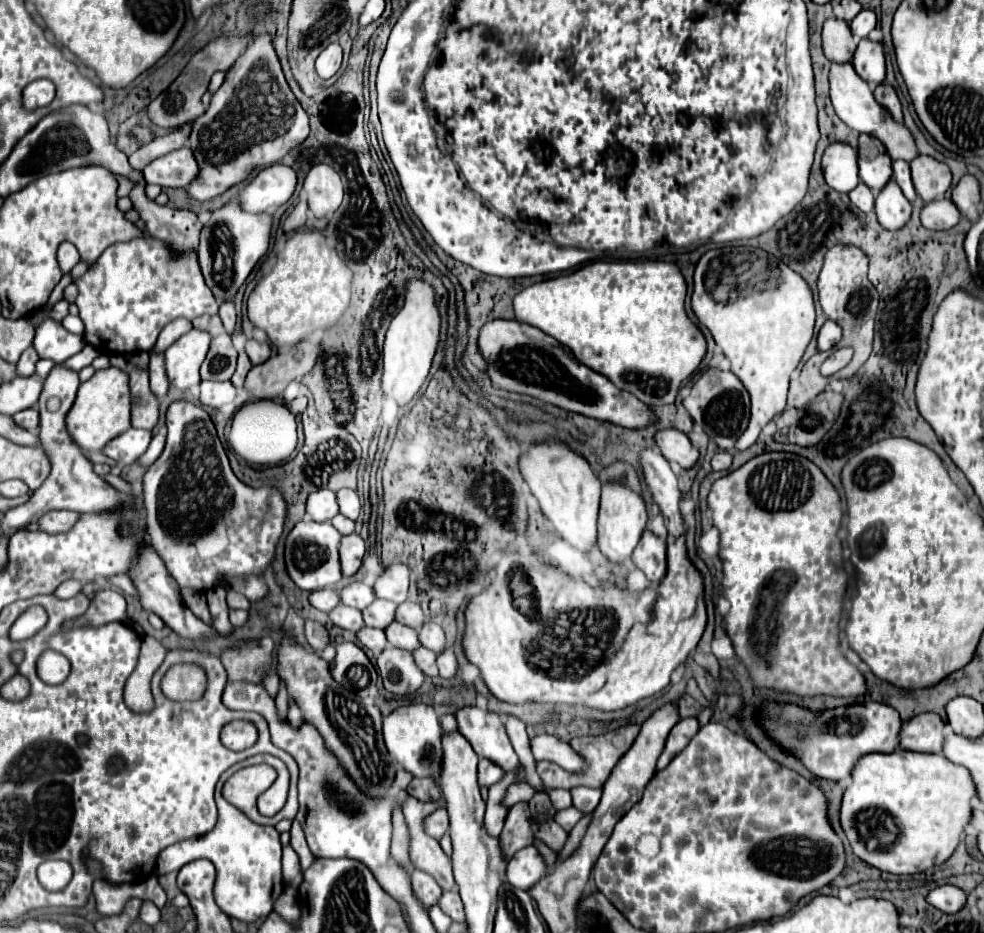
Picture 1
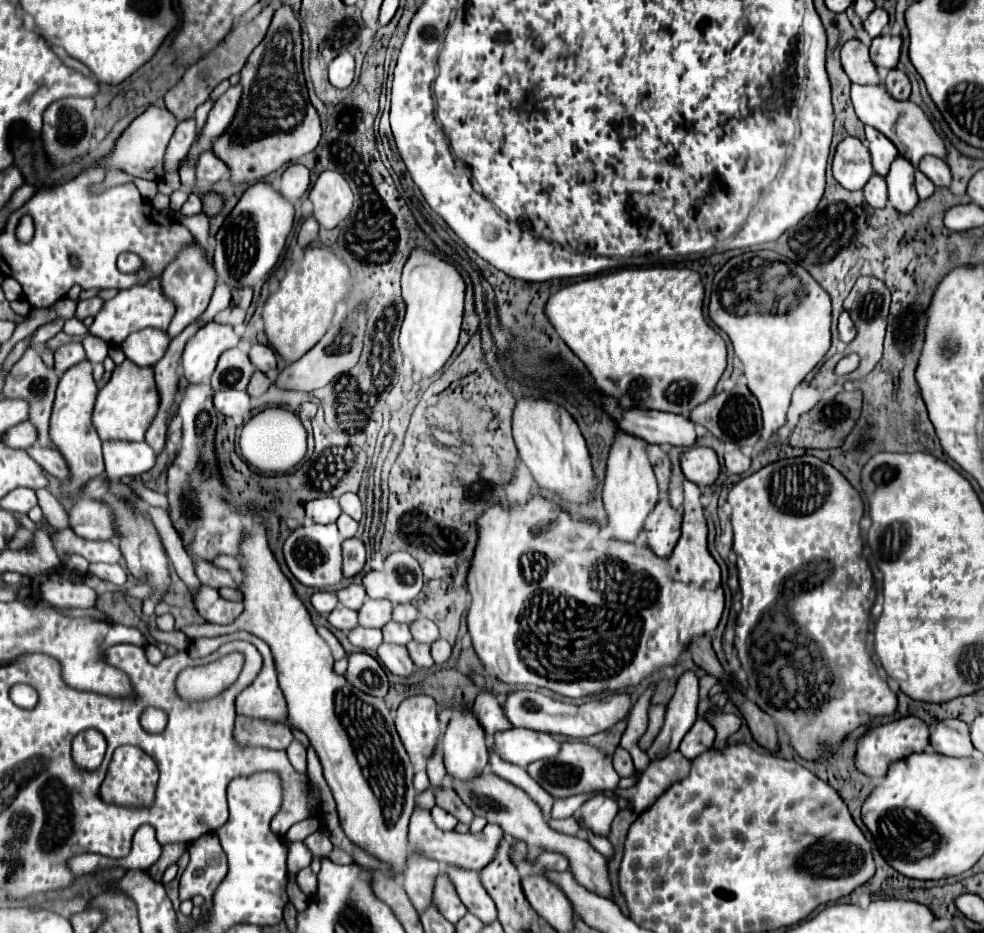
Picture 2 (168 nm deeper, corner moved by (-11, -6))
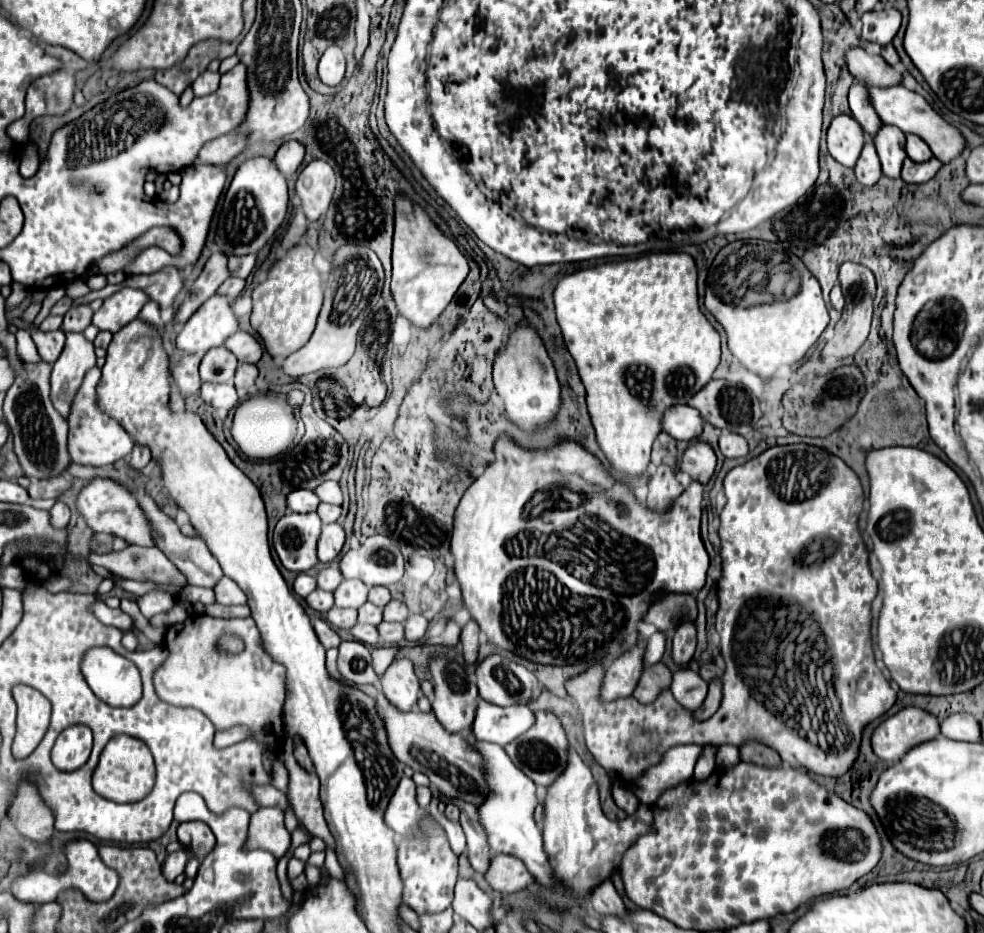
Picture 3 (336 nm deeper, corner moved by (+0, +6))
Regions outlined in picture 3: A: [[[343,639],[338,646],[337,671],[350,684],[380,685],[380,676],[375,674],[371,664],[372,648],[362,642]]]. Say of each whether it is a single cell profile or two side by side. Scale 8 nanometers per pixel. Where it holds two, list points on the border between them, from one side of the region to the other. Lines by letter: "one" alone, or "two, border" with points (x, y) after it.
A: one

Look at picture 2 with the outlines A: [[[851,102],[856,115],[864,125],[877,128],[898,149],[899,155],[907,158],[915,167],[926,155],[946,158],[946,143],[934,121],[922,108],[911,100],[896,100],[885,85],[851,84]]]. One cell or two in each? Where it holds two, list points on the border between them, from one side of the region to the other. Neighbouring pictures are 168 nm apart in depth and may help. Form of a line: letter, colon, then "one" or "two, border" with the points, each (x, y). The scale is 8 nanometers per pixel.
A: one

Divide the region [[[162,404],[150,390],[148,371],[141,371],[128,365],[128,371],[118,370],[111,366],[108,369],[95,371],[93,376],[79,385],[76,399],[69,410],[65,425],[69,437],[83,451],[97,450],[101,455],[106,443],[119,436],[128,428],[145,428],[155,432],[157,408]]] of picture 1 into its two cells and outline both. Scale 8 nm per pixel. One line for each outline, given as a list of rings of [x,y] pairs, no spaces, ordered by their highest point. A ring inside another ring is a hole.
[[[128,365],[130,389],[130,422],[134,428],[145,428],[155,432],[157,408],[162,404],[150,390],[148,371]]]
[[[114,366],[95,371],[87,382],[79,385],[75,402],[66,416],[65,425],[69,437],[76,446],[80,446],[87,453],[90,453],[89,450],[97,450],[97,454],[101,455],[106,443],[132,427],[128,371],[118,370]]]

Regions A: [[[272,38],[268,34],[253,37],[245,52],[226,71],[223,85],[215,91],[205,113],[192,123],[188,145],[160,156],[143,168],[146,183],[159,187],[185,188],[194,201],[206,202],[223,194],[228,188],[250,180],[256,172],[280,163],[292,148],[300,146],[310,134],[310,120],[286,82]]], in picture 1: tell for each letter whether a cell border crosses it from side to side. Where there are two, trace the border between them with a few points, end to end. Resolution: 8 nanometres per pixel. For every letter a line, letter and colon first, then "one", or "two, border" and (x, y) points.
A: two, border (188, 145), (187, 147), (197, 165), (197, 173), (184, 187)

